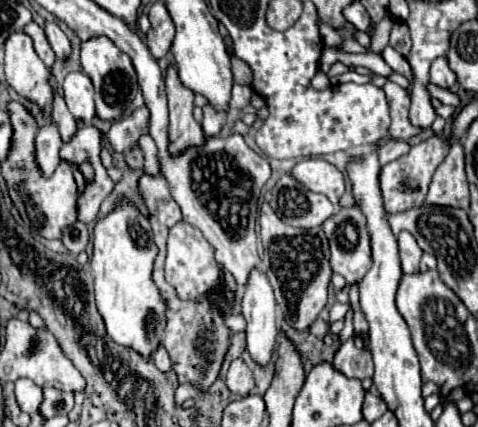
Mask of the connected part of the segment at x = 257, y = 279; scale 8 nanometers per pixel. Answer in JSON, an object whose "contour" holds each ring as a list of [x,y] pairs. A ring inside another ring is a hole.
{"contour":[[[262,269],[250,273],[250,283],[242,297],[242,315],[246,319],[246,347],[252,359],[266,367],[278,337],[276,327],[276,299]]]}

